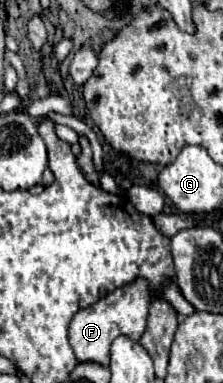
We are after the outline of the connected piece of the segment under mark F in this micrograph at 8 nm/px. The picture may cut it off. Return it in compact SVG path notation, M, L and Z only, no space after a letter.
M137 279L125 287L109 293L95 305L81 309L69 323L69 343L71 343L71 349L77 357L77 361L101 363L103 367L107 367L109 365L109 347L111 347L113 339L117 339L117 335L129 335L129 339L139 339L143 335L149 301L151 301L151 295L149 295L147 281Z

